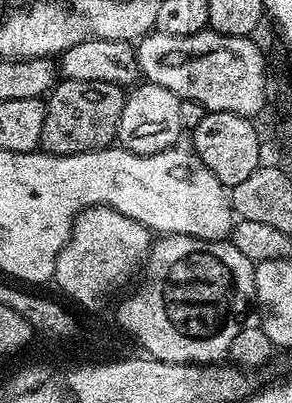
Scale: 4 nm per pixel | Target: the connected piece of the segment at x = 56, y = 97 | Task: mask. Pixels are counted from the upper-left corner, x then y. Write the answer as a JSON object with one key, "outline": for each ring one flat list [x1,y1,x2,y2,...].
{"outline":[[59,79,49,89,44,100,46,113,40,141,41,151,51,156,71,156,111,147,118,135,118,123,126,97,127,93,121,84]]}

